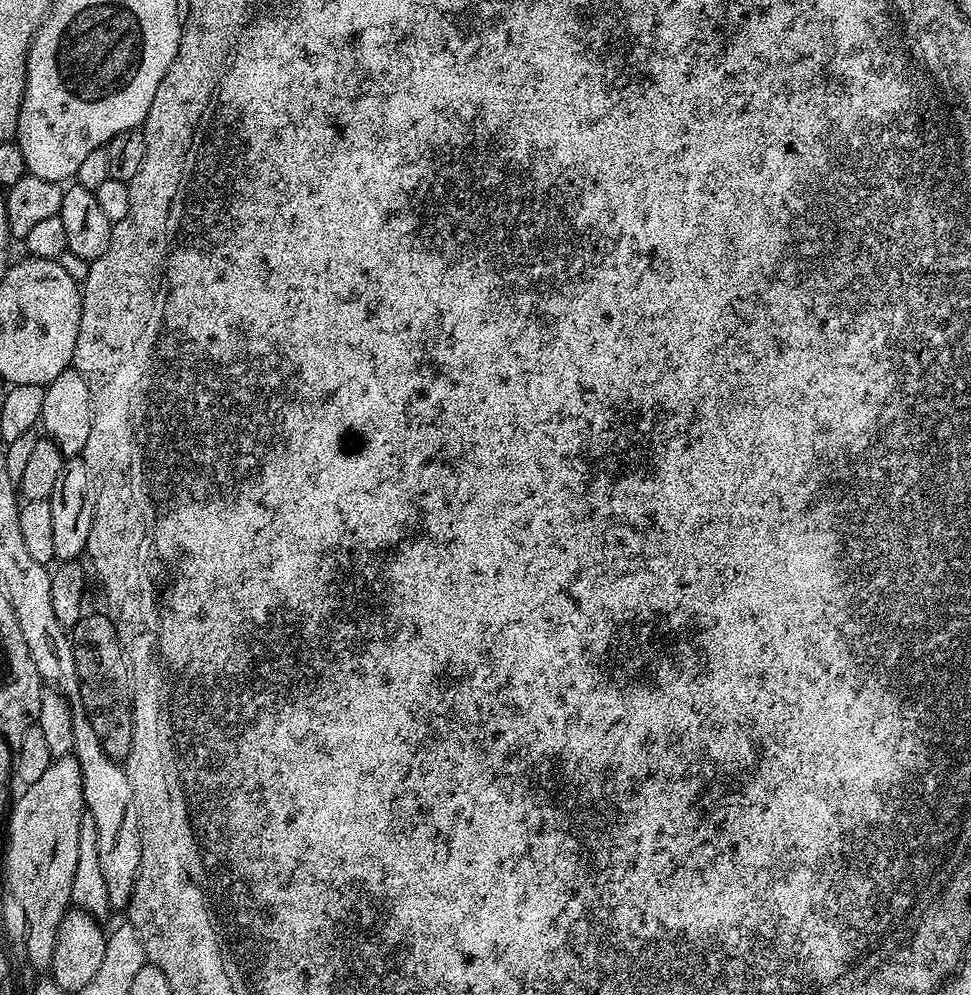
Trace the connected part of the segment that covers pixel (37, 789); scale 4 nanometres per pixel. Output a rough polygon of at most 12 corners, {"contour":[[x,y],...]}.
{"contour":[[55,757],[7,813],[22,948],[51,969],[72,904],[84,779]]}

